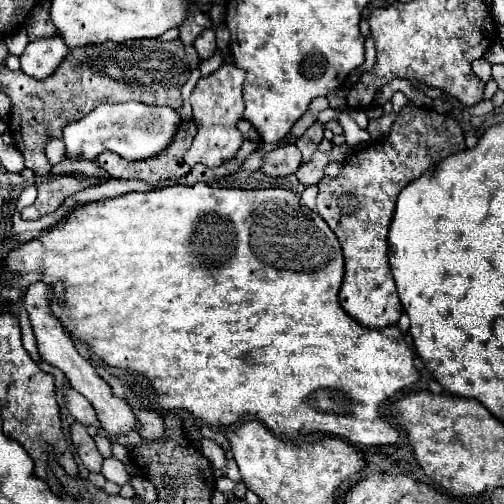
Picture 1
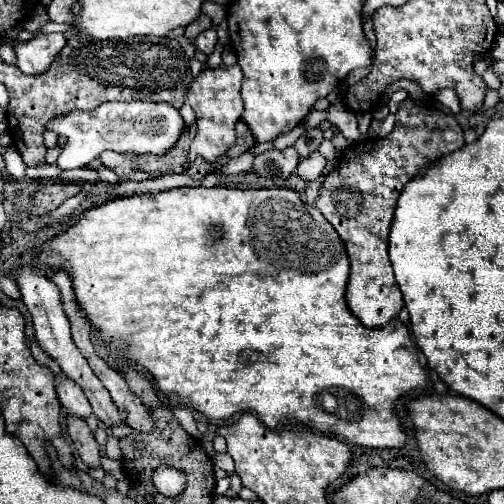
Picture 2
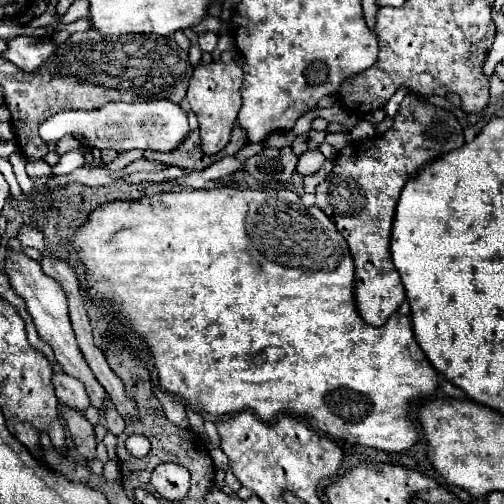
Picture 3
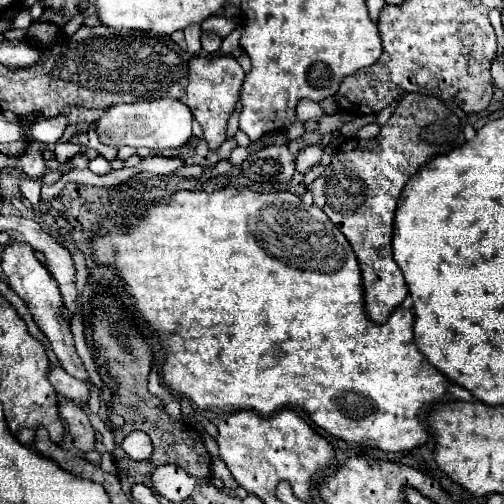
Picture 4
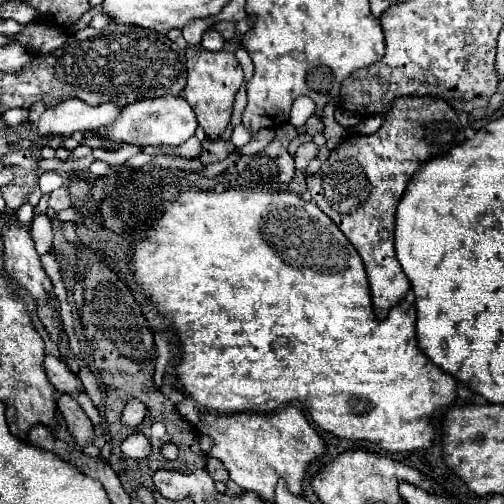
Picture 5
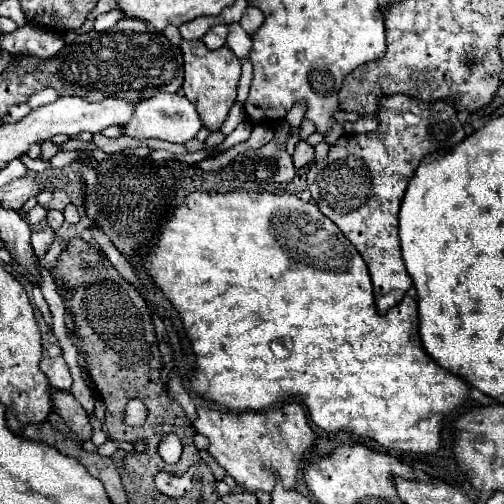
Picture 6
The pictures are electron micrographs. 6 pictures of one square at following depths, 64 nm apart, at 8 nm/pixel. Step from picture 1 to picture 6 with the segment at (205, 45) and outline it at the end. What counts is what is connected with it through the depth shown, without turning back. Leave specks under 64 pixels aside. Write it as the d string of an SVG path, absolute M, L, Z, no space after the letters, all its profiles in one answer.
M218 24L218 26L212 26L206 34L204 34L204 38L202 38L202 42L210 48L210 50L216 50L216 48L222 48L224 44L226 44L226 32L228 32L228 26L224 26L224 24Z

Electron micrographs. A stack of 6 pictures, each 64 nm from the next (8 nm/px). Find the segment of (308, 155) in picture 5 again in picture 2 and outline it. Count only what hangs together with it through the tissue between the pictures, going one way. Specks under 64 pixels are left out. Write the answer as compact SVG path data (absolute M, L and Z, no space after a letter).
M312 152L308 158L304 158L304 160L298 164L296 174L298 174L302 180L310 182L310 180L316 180L316 178L322 174L324 166L326 166L326 158L324 158L320 152Z

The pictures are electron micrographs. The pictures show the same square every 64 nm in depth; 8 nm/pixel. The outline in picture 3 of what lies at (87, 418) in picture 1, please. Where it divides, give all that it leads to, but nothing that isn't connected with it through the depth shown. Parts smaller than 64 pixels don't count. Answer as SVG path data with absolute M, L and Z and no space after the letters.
M60 372L54 374L54 388L56 388L56 396L60 400L60 404L74 408L78 412L86 412L86 408L90 406L90 398L86 394L86 388L82 382L78 382L76 378Z

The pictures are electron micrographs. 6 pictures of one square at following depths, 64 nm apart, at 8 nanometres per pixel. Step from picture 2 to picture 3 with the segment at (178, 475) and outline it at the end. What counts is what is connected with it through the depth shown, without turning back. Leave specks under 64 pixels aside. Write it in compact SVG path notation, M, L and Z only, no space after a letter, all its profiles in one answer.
M160 464L152 472L152 486L162 498L182 500L190 488L190 474L178 464Z

